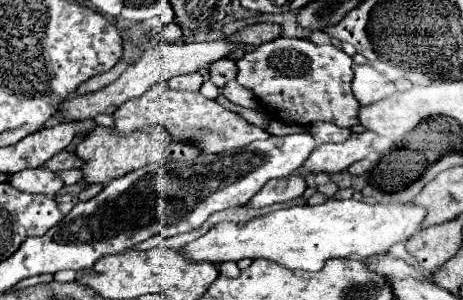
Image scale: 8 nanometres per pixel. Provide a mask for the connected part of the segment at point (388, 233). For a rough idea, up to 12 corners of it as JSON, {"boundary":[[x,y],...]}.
{"boundary":[[328,199],[220,223],[196,261],[320,271],[406,243],[416,203]]}

